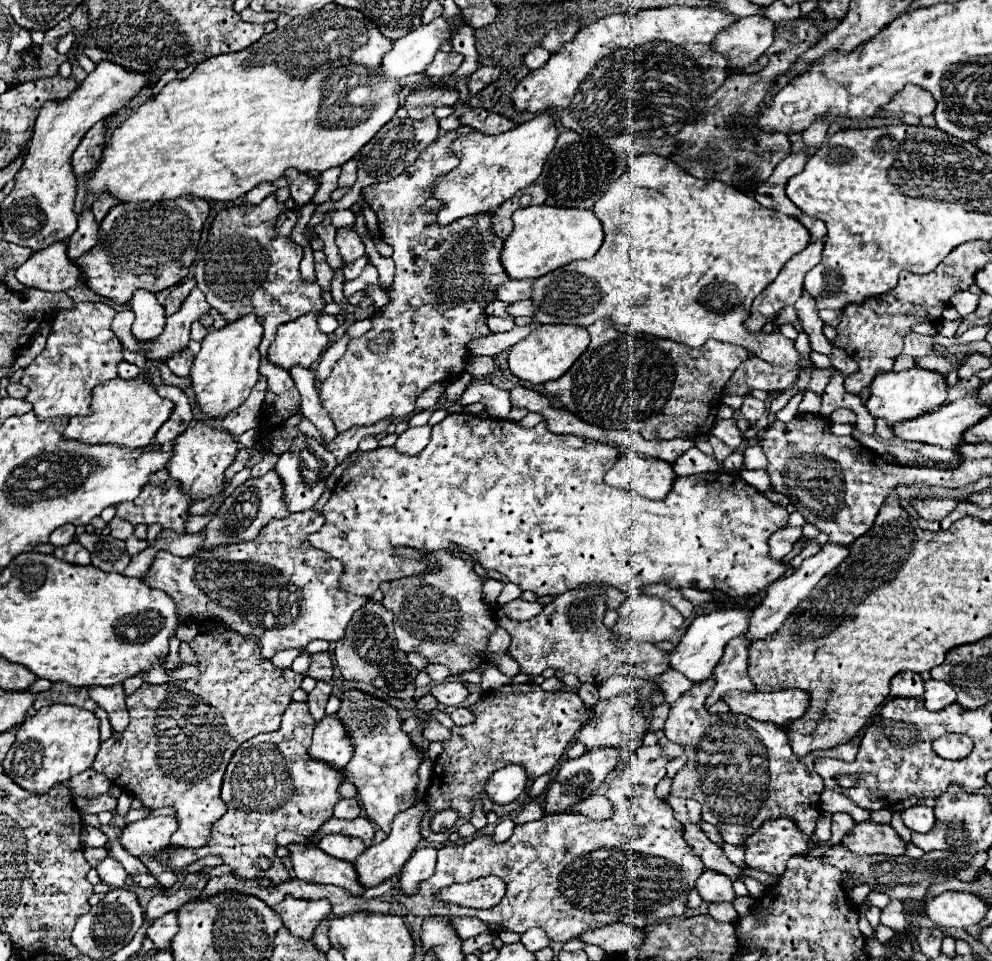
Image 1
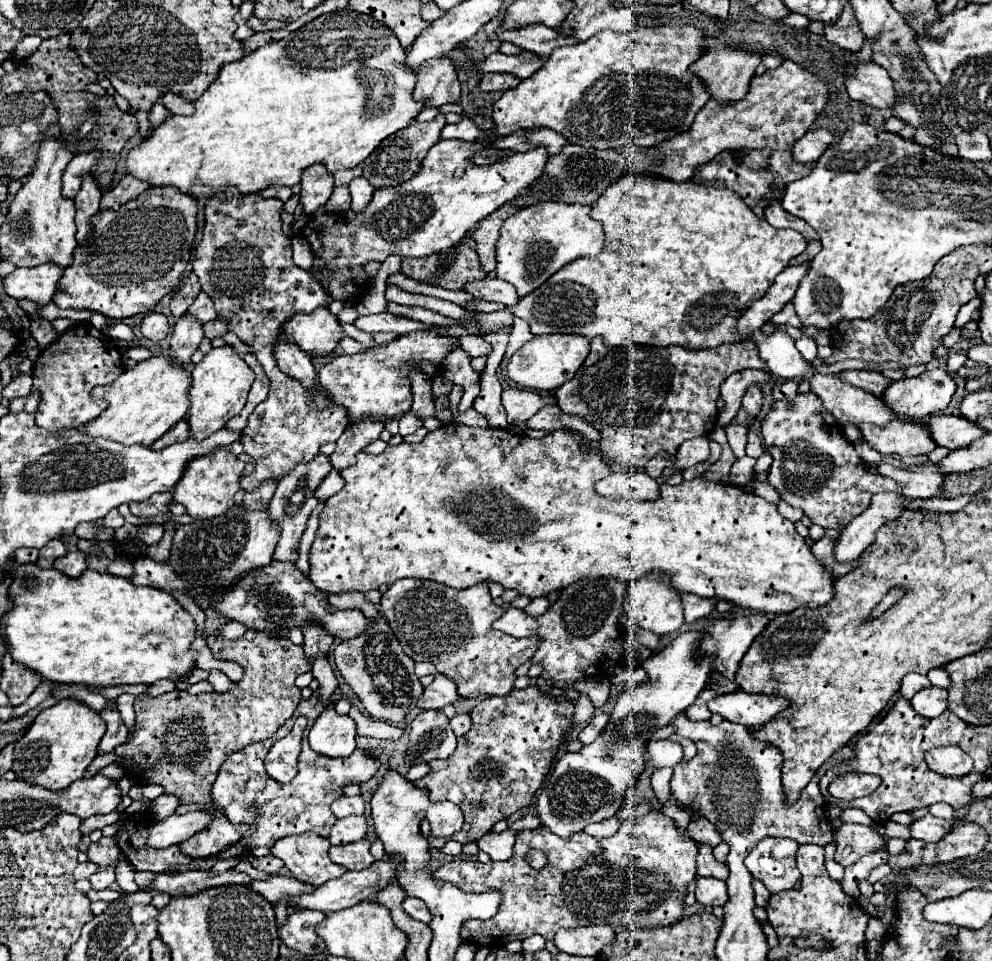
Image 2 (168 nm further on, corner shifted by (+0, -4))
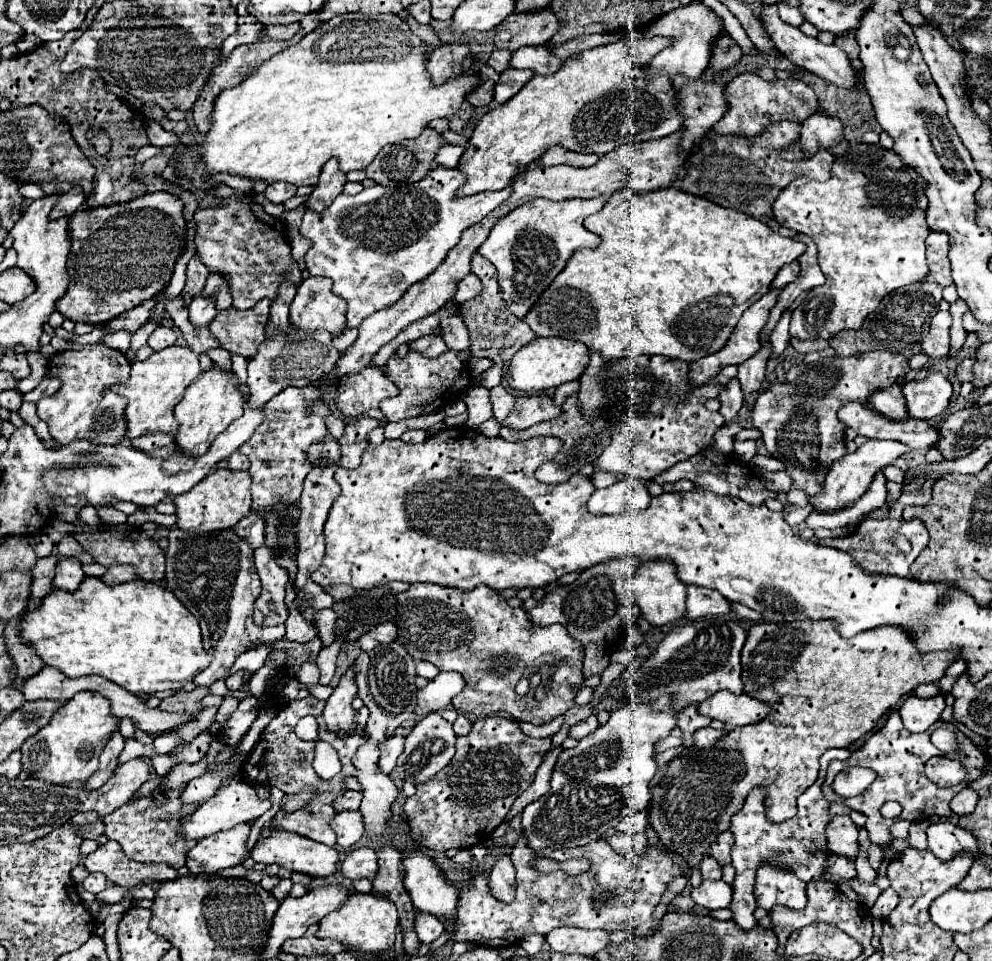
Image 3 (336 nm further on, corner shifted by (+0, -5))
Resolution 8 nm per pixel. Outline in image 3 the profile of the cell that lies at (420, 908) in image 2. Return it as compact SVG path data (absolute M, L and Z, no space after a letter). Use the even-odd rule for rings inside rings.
M418 913L416 915L416 935L420 943L434 943L444 933L444 925L440 919L436 919L430 913Z

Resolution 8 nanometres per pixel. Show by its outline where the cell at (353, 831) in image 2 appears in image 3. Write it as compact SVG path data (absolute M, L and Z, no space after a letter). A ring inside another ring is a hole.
M342 811L342 813L336 813L336 817L332 819L330 827L334 829L336 843L340 847L352 847L354 843L360 841L360 837L364 833L362 813L360 811Z

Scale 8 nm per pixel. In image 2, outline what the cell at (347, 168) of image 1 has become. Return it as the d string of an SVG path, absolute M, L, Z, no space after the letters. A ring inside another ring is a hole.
M356 166L356 168L350 168L350 170L338 170L334 172L334 184L336 186L348 186L352 178L356 176L362 176L362 168Z

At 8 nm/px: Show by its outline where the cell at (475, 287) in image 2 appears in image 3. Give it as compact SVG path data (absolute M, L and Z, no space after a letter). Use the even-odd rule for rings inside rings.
M470 273L470 275L466 275L466 277L458 283L454 301L456 301L456 303L470 301L472 297L476 297L476 293L480 293L480 279L476 279L476 277Z

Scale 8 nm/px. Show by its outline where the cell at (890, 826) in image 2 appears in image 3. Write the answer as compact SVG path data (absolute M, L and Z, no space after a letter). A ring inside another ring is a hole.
M918 821L918 823L912 823L910 825L910 835L908 835L908 841L910 841L910 847L914 849L928 849L928 843L926 843L926 827L930 823L928 821Z

